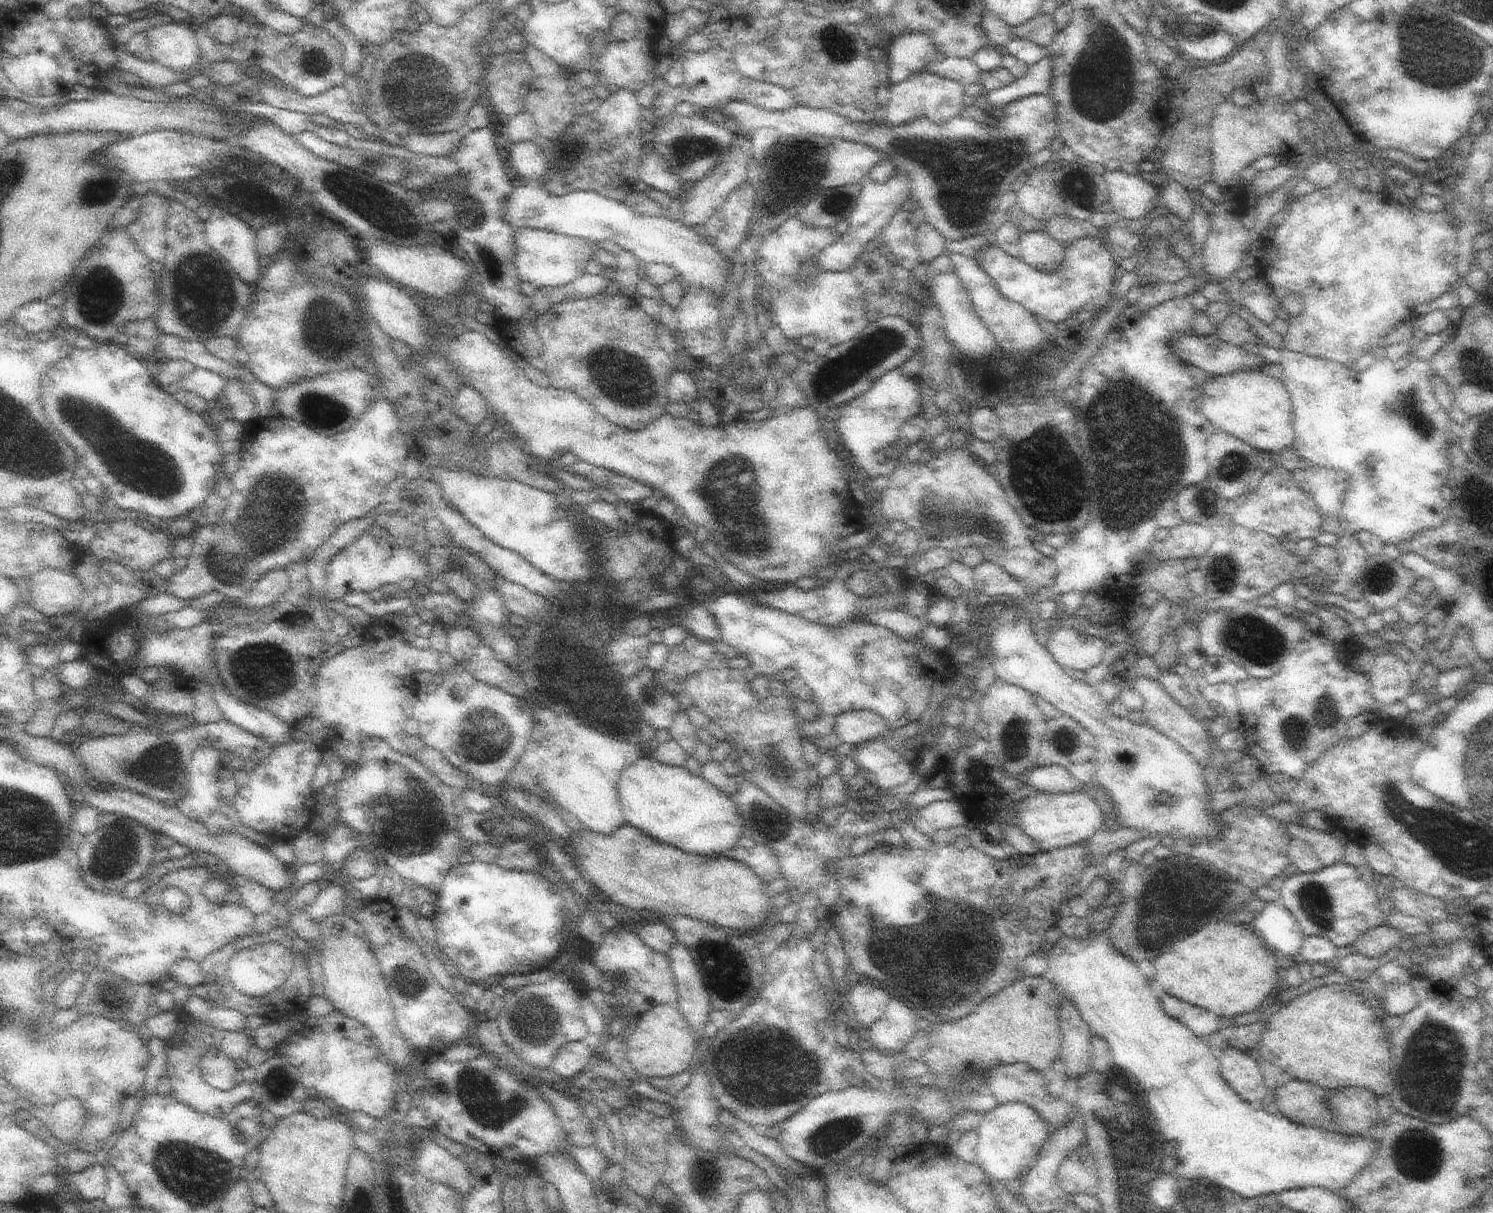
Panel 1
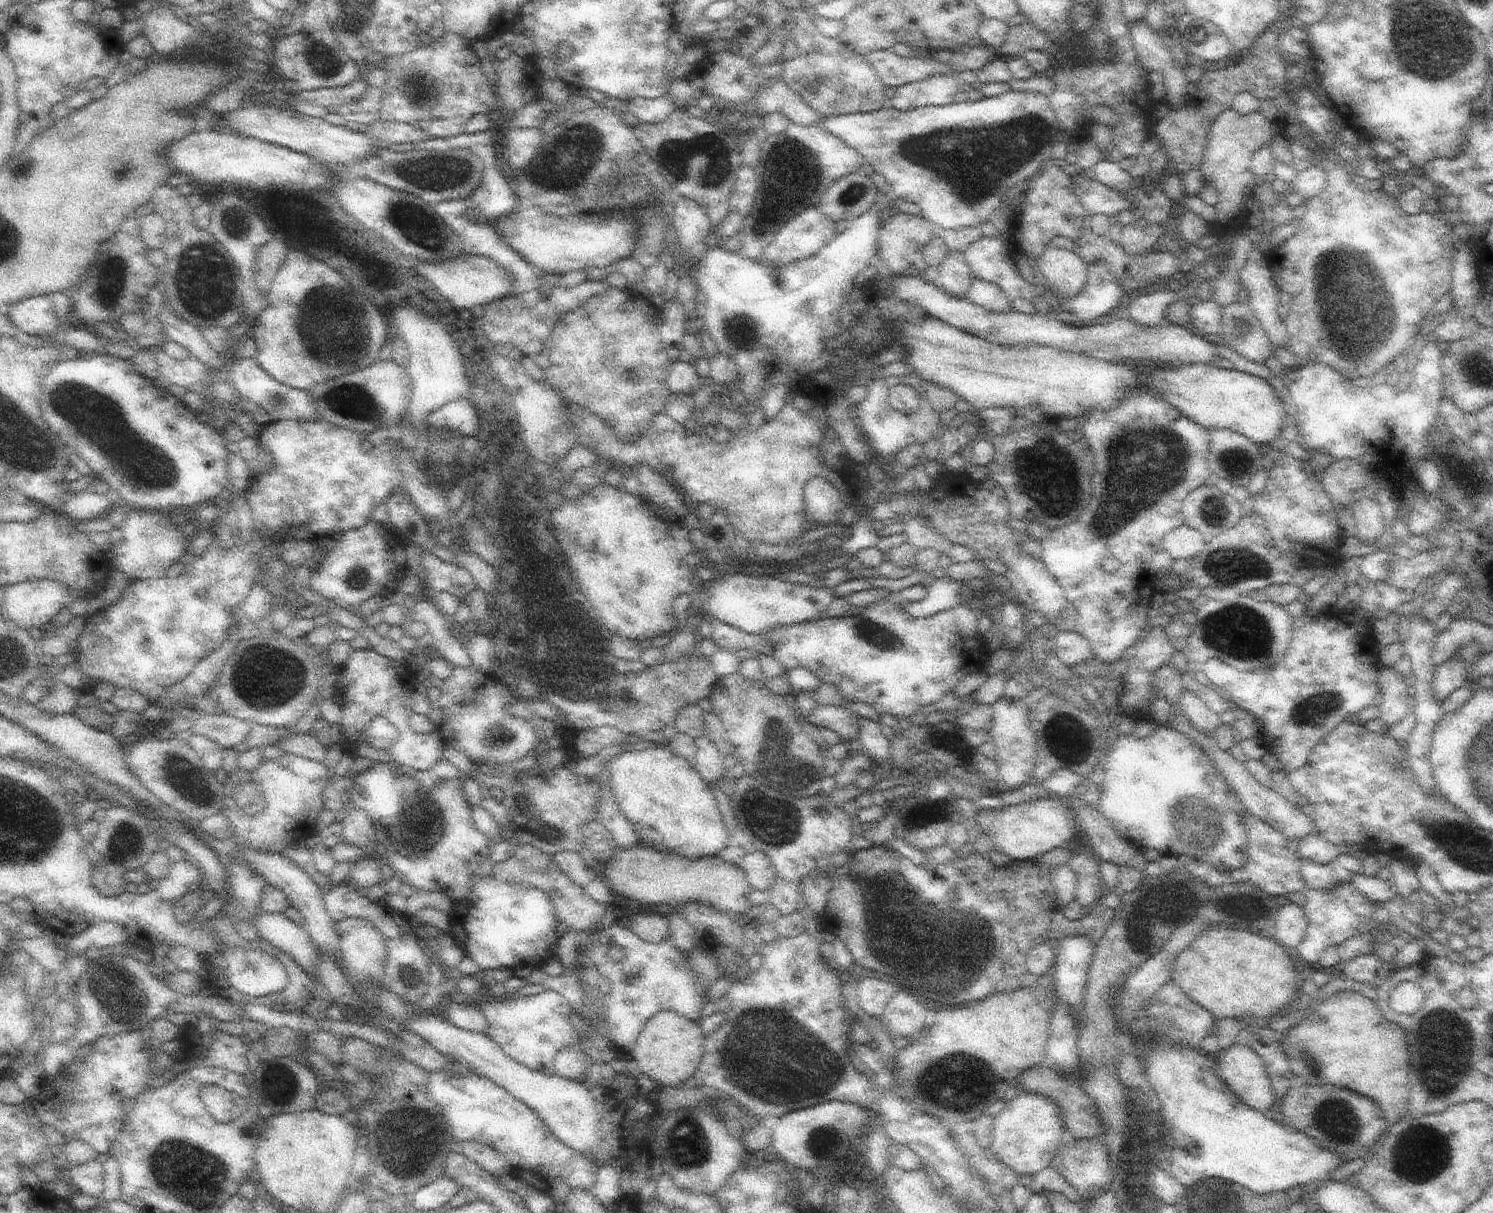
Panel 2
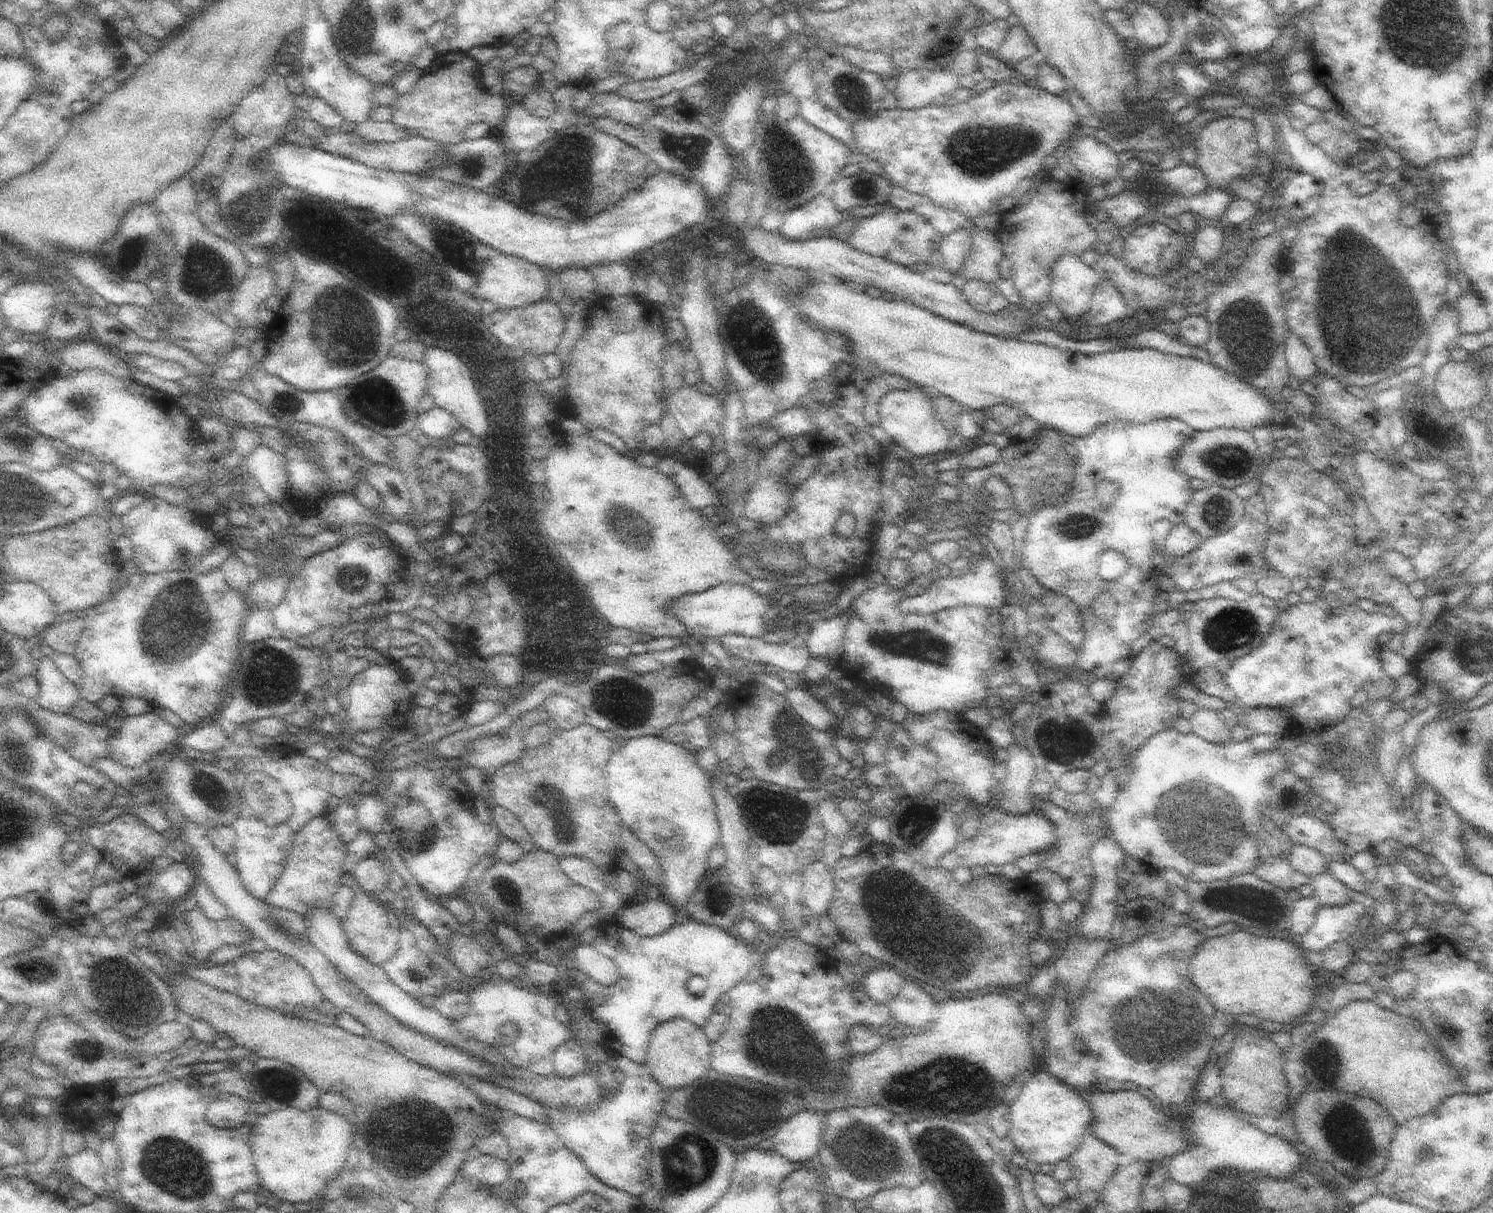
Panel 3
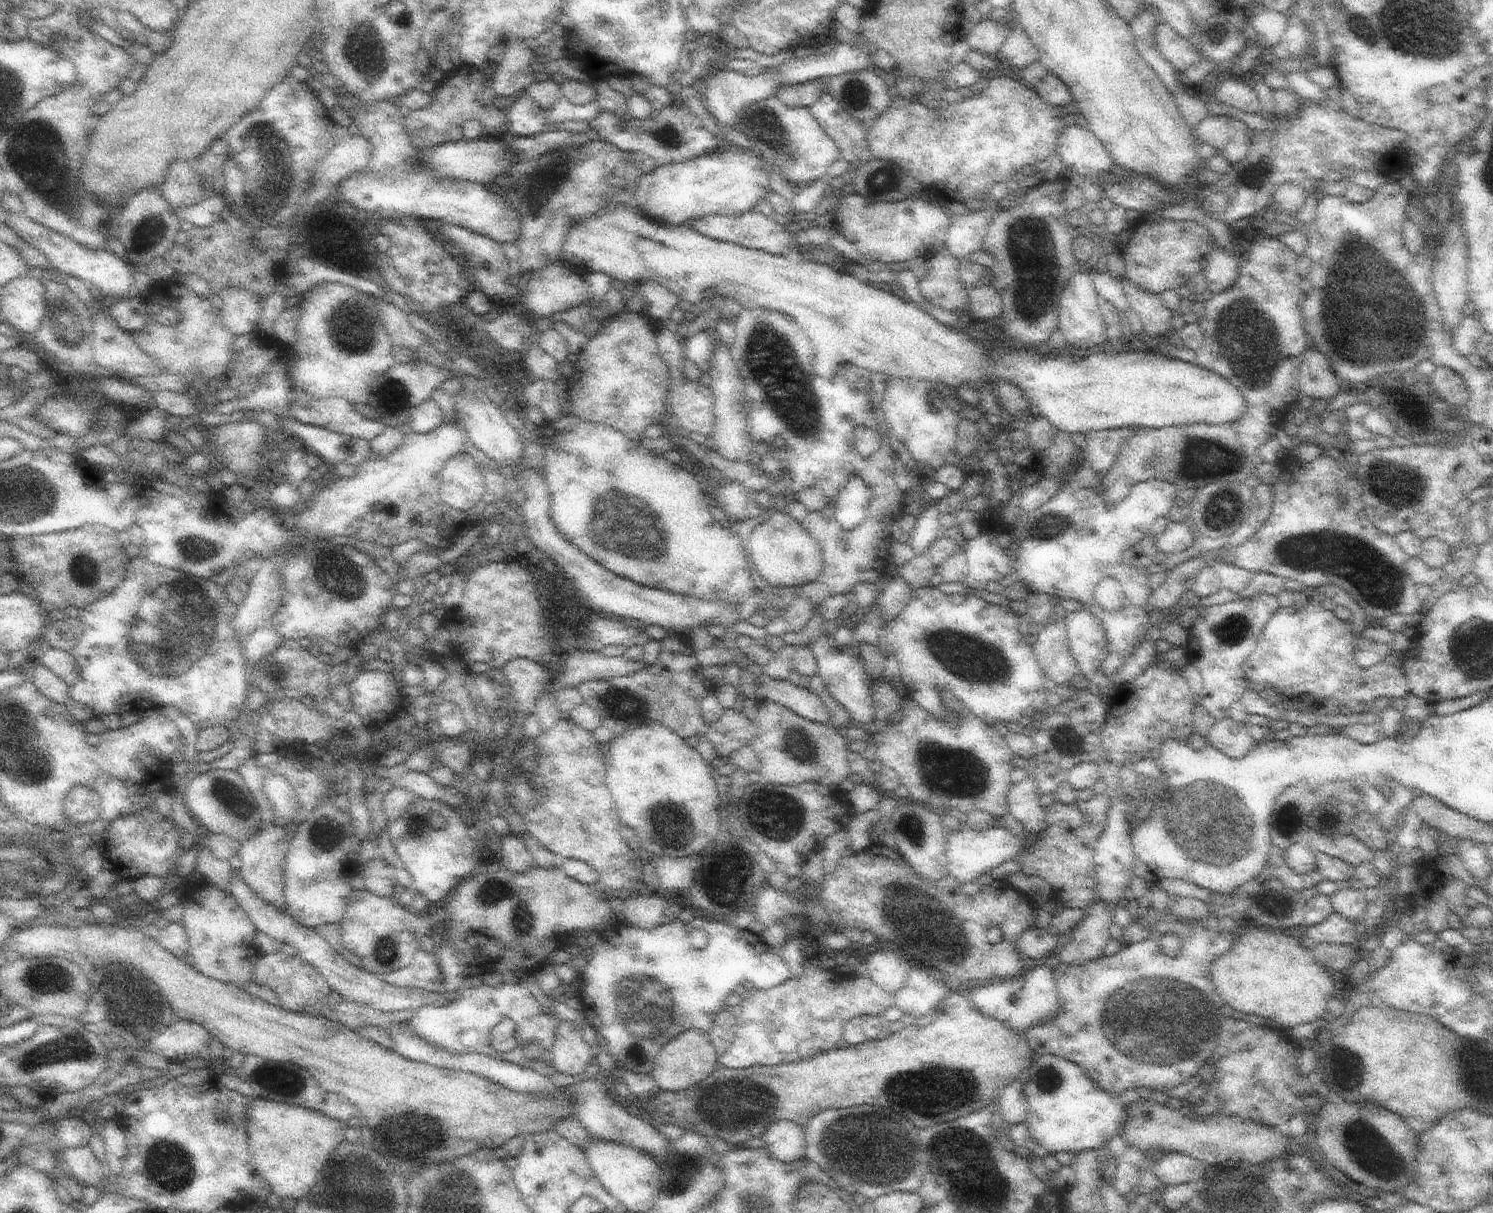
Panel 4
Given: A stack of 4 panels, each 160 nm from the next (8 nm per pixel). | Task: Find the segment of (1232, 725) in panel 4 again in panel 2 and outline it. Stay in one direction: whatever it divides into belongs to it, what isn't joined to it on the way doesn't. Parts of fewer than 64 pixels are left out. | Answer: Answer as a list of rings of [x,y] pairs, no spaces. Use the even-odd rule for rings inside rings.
[[[1187,688],[1184,689],[1180,707],[1183,714],[1190,719],[1190,723],[1204,734],[1214,737],[1222,726],[1221,715],[1212,711],[1196,693]]]

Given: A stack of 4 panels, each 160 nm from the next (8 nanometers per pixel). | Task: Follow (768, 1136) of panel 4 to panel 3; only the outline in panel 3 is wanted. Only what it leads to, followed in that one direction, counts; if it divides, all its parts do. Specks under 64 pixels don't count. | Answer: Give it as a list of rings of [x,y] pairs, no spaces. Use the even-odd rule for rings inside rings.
[[[800,1111],[794,1116],[791,1116],[786,1122],[779,1126],[779,1129],[775,1131],[773,1135],[773,1148],[776,1152],[786,1158],[787,1161],[794,1164],[801,1164],[803,1162],[812,1160],[814,1156],[817,1156],[818,1151],[822,1146],[822,1129],[823,1122],[821,1116],[826,1113],[815,1113],[814,1111]]]

